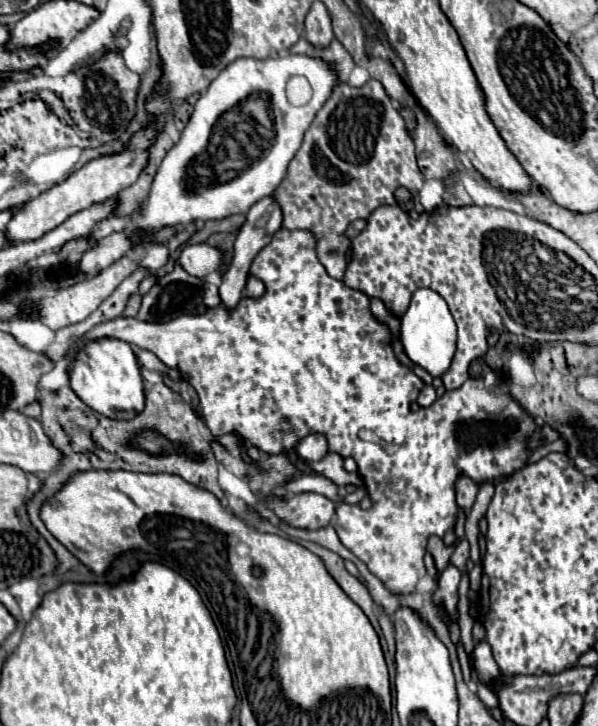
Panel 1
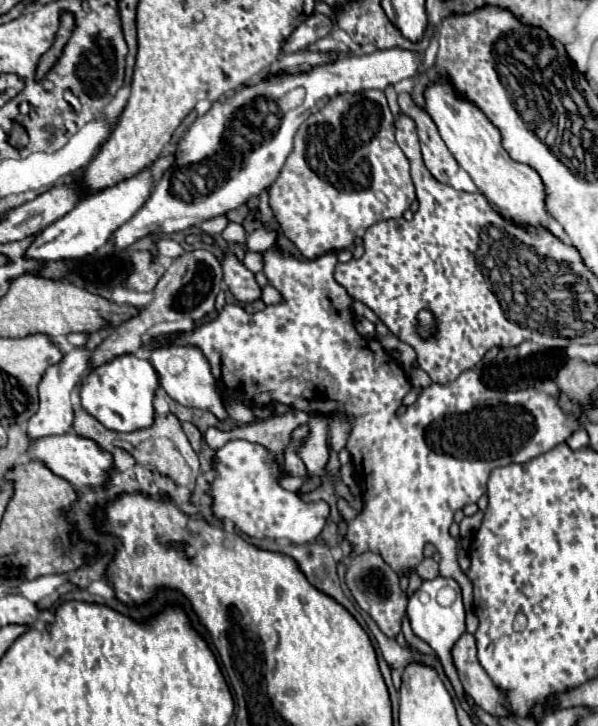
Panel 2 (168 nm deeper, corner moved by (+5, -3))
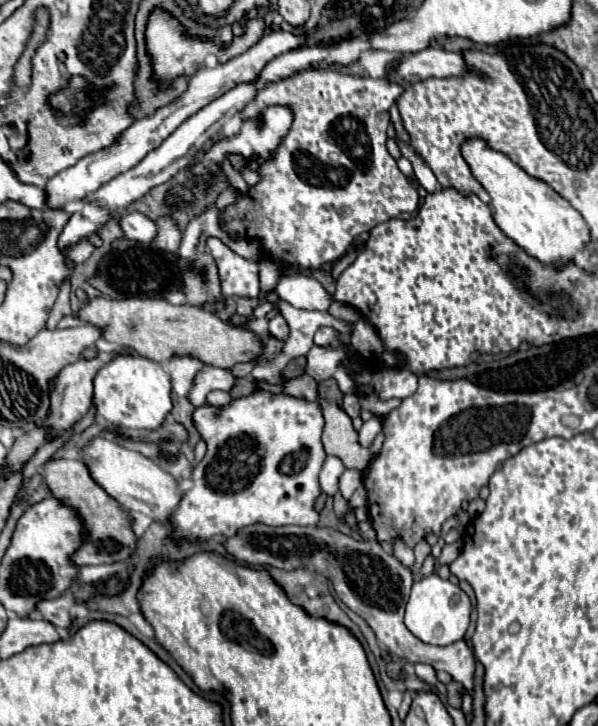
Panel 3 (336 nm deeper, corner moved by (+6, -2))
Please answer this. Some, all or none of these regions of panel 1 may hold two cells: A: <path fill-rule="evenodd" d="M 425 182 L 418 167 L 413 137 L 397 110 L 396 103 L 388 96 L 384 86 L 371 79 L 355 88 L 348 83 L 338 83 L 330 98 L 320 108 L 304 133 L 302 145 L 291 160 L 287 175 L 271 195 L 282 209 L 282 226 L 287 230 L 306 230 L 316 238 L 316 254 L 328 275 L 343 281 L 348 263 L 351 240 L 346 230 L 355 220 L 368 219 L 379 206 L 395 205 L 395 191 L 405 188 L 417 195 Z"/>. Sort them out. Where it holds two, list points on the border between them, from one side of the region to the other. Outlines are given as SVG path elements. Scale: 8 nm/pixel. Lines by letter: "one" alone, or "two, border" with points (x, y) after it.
A: one

